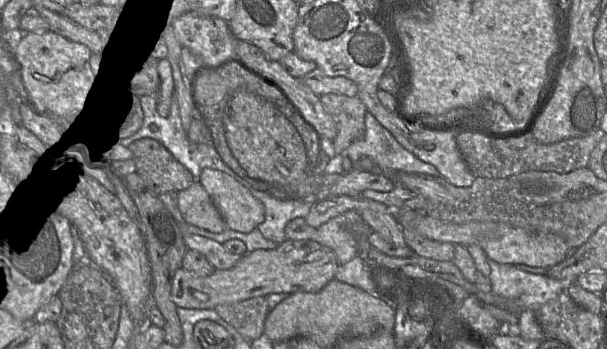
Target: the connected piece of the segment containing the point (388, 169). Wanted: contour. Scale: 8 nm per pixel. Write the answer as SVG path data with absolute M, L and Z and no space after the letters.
M369 112L365 115L365 135L362 139L353 142L346 149L344 149L340 154L336 154L334 157L330 158L327 166L325 167L325 173L327 174L339 174L342 175L347 173L342 167L342 159L348 157L352 162L352 168L358 169L358 160L361 157L371 158L376 165L382 170L382 174L390 179L394 180L394 175L398 172L405 173L419 173L428 174L431 176L440 176L438 170L429 163L423 162L417 158L410 151L405 149L394 136L383 127L378 120Z

